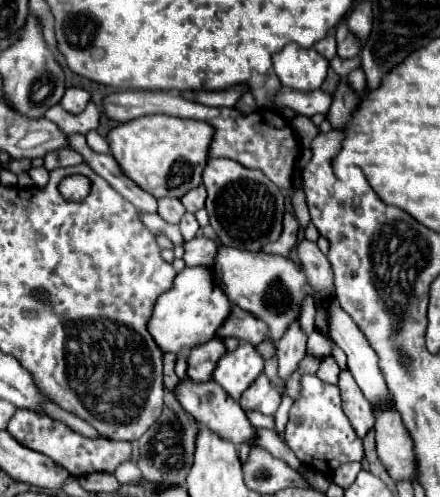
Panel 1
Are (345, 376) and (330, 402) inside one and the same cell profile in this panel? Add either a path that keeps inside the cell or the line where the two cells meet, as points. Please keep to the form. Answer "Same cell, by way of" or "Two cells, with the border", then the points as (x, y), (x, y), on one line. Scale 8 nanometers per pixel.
Two cells, with the border (337, 385), (341, 391), (344, 415), (348, 416), (348, 421), (352, 424), (356, 435), (359, 435), (359, 438), (363, 440)

